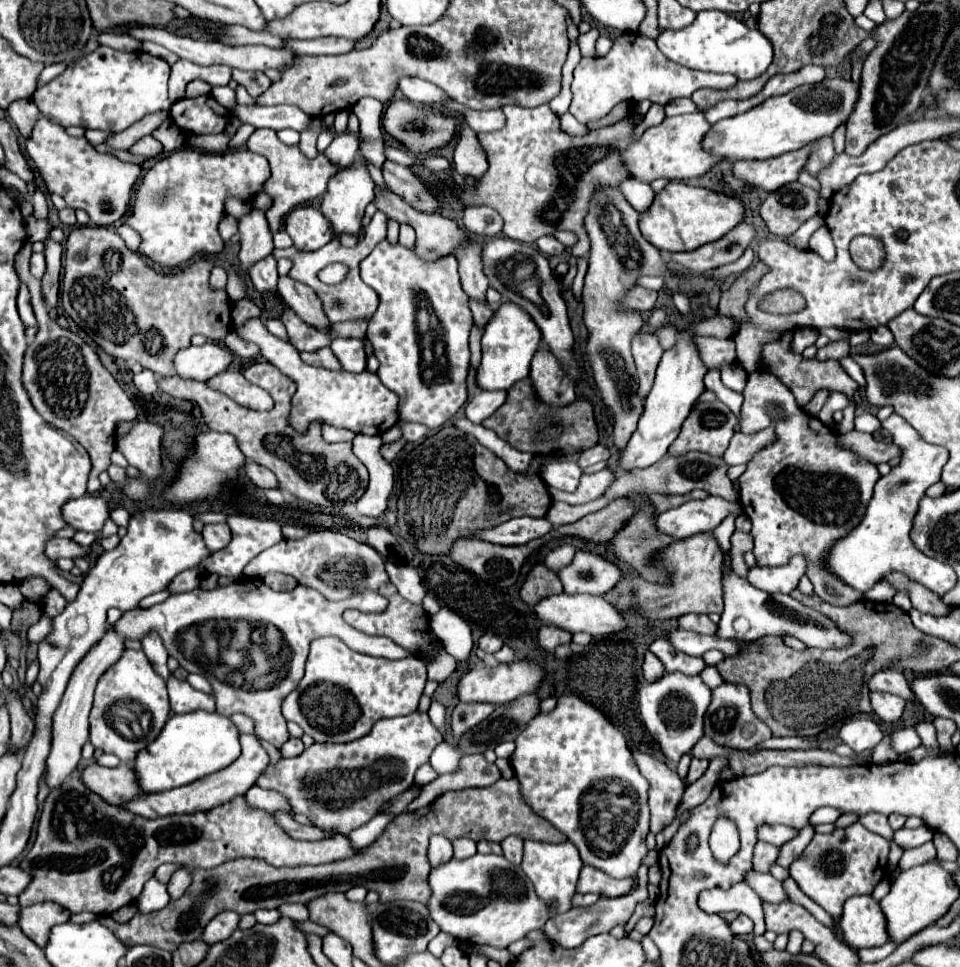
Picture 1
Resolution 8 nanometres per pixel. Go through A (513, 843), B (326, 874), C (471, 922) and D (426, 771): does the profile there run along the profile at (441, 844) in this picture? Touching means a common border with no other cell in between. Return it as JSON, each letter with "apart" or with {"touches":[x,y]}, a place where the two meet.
{"A":"apart","B":{"touches":[429,843]},"C":{"touches":[442,864]},"D":"apart"}

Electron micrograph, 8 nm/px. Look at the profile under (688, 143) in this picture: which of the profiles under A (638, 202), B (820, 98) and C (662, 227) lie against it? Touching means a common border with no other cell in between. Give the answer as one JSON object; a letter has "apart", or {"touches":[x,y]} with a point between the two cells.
{"A":{"touches":[638,179]},"B":{"touches":[707,149]},"C":{"touches":[679,180]}}

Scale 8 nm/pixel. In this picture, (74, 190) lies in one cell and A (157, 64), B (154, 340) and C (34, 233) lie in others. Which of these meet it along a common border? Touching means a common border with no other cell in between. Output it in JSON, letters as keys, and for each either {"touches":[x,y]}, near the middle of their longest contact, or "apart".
{"A":{"touches":[52,120]},"B":{"touches":[101,226]},"C":"apart"}

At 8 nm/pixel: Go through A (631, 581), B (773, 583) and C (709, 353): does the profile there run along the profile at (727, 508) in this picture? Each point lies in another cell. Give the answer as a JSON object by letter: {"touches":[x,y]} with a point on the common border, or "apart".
{"A":{"touches":[694,535]},"B":"apart","C":"apart"}

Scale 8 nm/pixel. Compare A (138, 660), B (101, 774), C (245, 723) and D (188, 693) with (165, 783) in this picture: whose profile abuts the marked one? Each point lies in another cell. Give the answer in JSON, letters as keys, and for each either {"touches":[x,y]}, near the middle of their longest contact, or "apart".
{"A":{"touches":[153,741]},"B":{"touches":[136,780]},"C":{"touches":[234,724]},"D":{"touches":[193,711]}}

